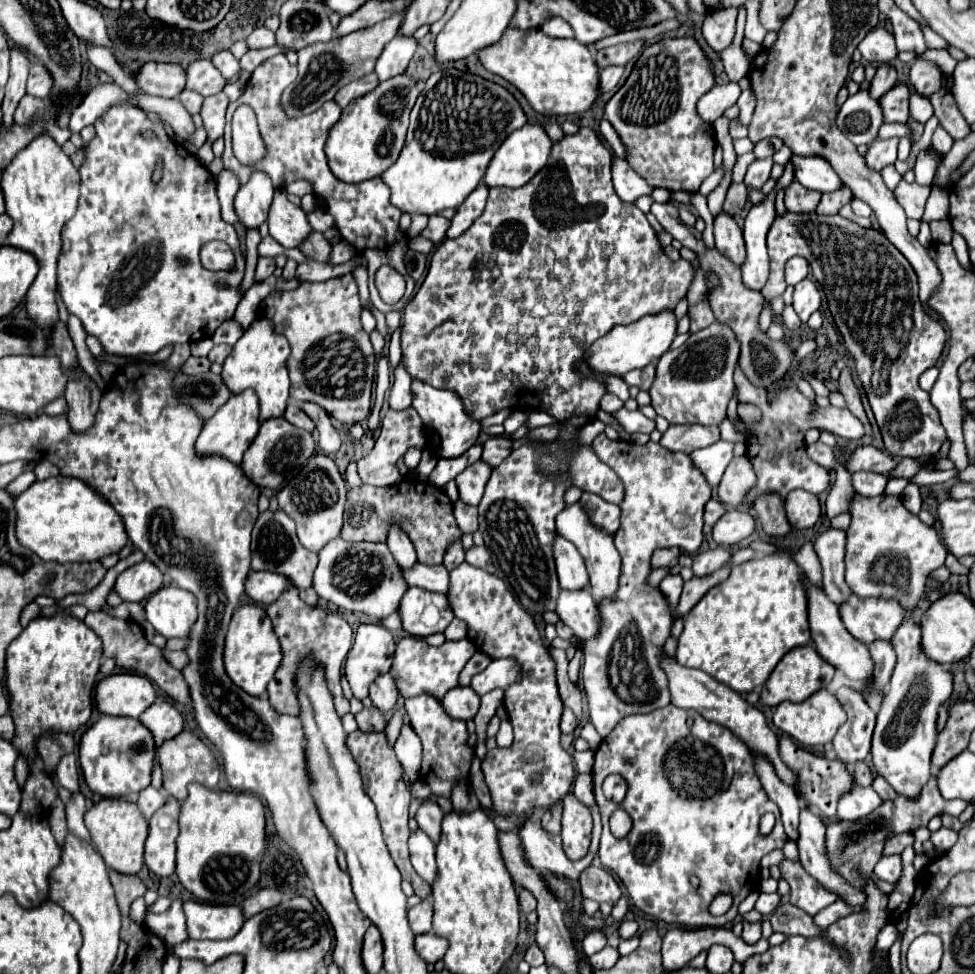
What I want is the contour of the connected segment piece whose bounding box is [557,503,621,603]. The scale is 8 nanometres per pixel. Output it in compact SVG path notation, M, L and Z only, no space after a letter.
M581 503L569 505L561 515L557 515L557 531L561 537L569 539L585 559L589 577L591 577L591 595L597 603L603 603L607 599L615 599L615 593L619 589L619 577L621 577L621 555L613 543L613 535L605 529L599 529L591 523L589 513L583 509Z

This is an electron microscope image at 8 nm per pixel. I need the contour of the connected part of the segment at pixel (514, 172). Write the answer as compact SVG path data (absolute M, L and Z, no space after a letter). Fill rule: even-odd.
M531 123L523 125L501 143L501 147L497 149L497 155L493 155L485 171L483 183L487 187L511 187L511 189L525 185L539 171L539 167L545 165L545 159L549 155L549 145L551 145L551 139L547 137L541 125L531 125Z

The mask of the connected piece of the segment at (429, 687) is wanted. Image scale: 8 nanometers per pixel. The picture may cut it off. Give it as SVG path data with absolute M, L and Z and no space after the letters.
M405 637L397 645L393 667L389 673L393 675L397 689L399 689L401 697L405 697L405 699L413 697L413 695L421 695L421 693L443 699L449 689L459 685L459 673L463 671L465 663L473 657L475 651L477 651L477 647L469 639L445 641L441 647L433 647L427 641L423 641L421 637Z

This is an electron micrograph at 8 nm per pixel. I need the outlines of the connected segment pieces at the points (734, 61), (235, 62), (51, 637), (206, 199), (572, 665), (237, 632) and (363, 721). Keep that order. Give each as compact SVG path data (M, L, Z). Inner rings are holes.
M743 6L738 8L736 34L733 43L729 45L729 49L721 51L721 61L723 61L723 67L725 67L725 73L731 81L739 81L747 75L749 71L749 61L747 61L747 55L743 53L741 47L742 40L744 38L744 29L746 23L746 11Z
M229 49L217 53L217 55L213 57L213 65L215 65L221 73L225 73L227 79L235 77L235 75L241 71L241 67L239 67L239 59L237 59Z
M53 615L33 619L7 651L7 687L11 693L11 715L15 715L17 735L13 745L29 759L35 759L35 741L41 731L75 733L91 717L91 691L101 667L101 641L81 621L71 615Z
M111 107L97 123L95 123L97 135L91 143L85 145L85 161L79 167L81 173L81 195L79 195L79 205L77 205L77 213L73 215L73 219L69 219L61 231L61 255L59 255L59 269L57 269L57 281L61 287L61 297L63 303L67 305L67 311L77 315L85 327L85 331L89 335L95 335L105 353L111 355L141 355L141 353L157 353L159 349L163 349L165 345L177 345L177 343L193 343L193 341L201 341L205 337L211 337L213 331L227 319L233 319L233 313L241 301L241 281L243 281L243 273L245 273L245 255L241 251L241 243L239 237L235 233L235 227L225 223L221 219L221 205L219 205L219 197L217 197L217 181L215 177L209 173L209 169L197 161L197 157L193 153L189 153L181 143L173 141L167 133L165 127L161 123L151 121L141 109L137 107ZM153 129L157 133L157 139L145 139L141 133ZM163 159L163 177L161 181L155 185L153 183L153 171L157 167L157 161ZM213 239L221 239L225 243L231 245L233 253L235 253L235 271L207 271L203 269L201 261L199 261L199 249L205 241L213 241Z
M579 641L579 649L577 649L577 655L573 657L573 659L569 663L568 667L568 675L572 683L579 687L579 670L581 667L581 659L583 657L583 641Z
M255 603L239 607L231 617L225 637L225 649L223 649L223 663L231 681L243 691L247 691L249 695L263 695L281 659L283 655L277 643L277 635L273 635L273 625L269 623L269 617L265 615L263 607Z
M377 707L359 711L355 715L355 719L357 719L361 731L383 731L387 727L387 719L385 719L385 715Z

